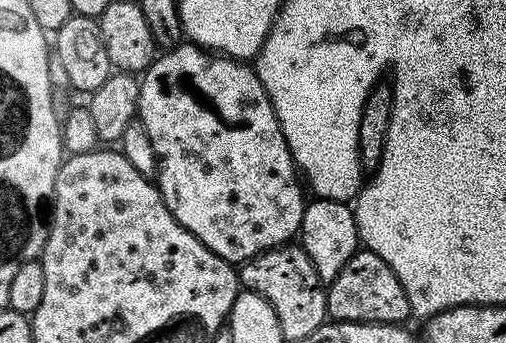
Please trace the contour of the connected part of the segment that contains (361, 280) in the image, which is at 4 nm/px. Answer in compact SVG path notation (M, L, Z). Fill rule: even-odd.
M360 249L349 261L345 261L345 269L337 273L335 279L326 284L327 314L332 320L353 321L354 323L398 323L406 324L412 318L409 297L397 281L397 273L385 265L377 253Z

